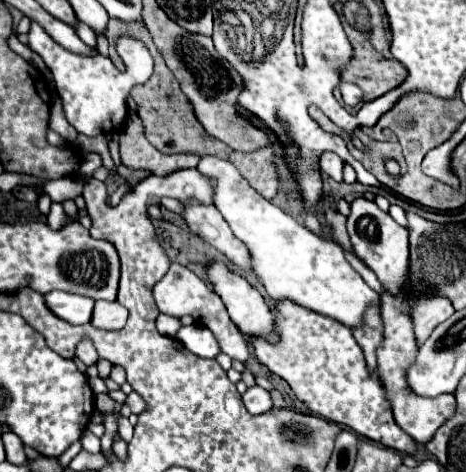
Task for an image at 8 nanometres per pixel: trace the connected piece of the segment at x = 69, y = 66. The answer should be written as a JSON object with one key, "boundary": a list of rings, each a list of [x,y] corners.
{"boundary":[[[31,21],[31,29],[27,35],[29,35],[29,49],[35,51],[53,73],[57,93],[63,101],[65,119],[69,121],[71,127],[75,127],[77,133],[87,137],[109,135],[113,129],[117,131],[127,117],[127,95],[131,87],[145,83],[153,73],[153,57],[149,49],[143,45],[143,41],[129,35],[117,39],[117,53],[126,65],[125,72],[119,71],[111,63],[111,59],[101,55],[99,51],[93,51],[91,55],[79,55],[71,53],[69,49],[63,49],[47,35],[47,31],[37,21]]]}

